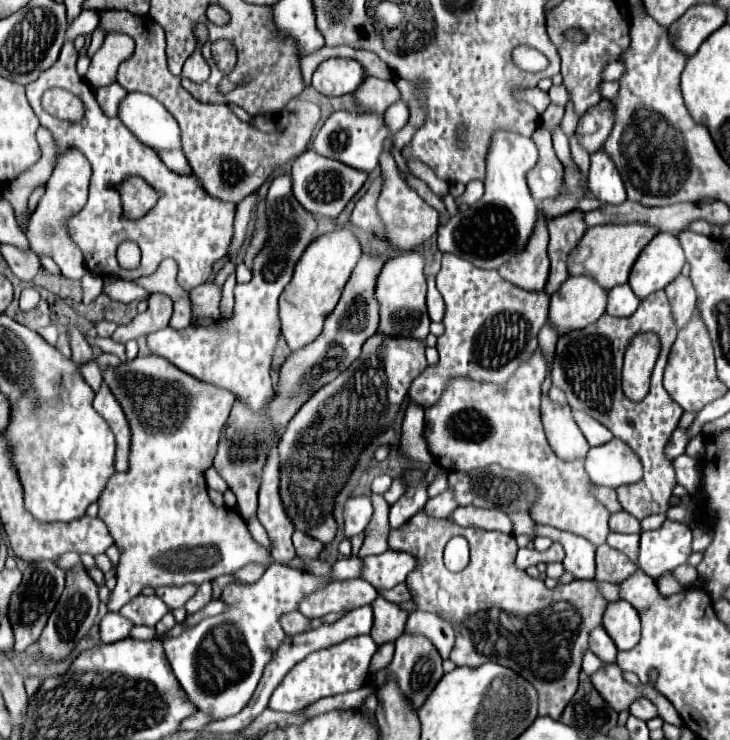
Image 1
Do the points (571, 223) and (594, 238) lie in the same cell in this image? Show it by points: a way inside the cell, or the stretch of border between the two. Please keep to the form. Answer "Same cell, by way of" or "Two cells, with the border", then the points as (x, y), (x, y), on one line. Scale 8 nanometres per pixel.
Two cells, with the border (571, 275), (568, 270), (568, 256), (580, 243), (587, 227)

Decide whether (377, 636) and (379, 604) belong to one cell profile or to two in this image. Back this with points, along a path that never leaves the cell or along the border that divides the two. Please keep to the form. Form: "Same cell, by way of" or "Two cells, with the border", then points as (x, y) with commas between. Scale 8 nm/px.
Same cell, by way of (383, 619)

